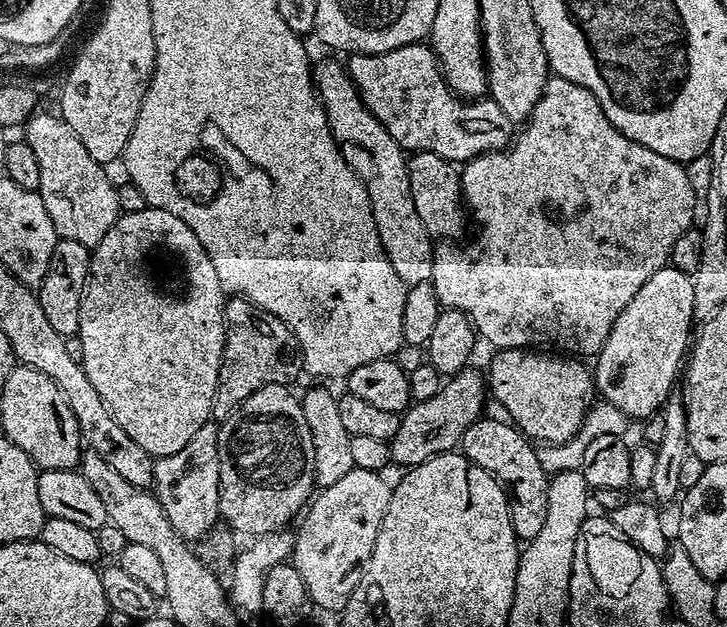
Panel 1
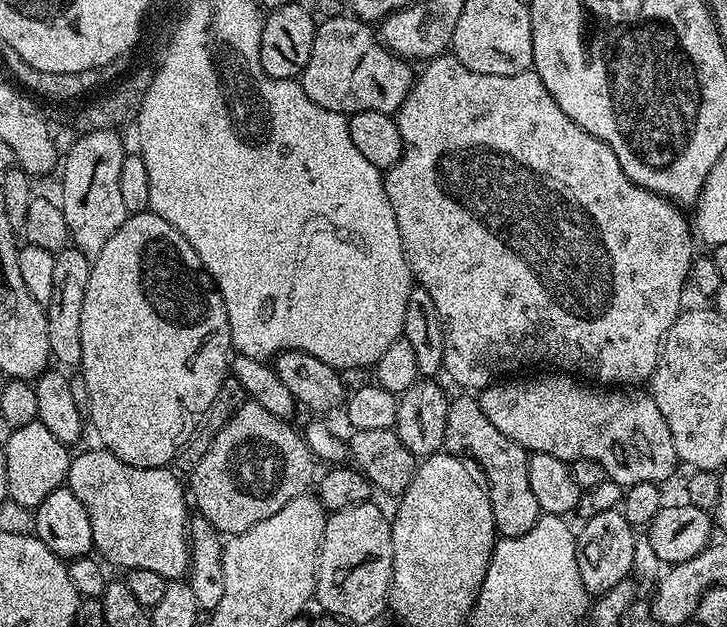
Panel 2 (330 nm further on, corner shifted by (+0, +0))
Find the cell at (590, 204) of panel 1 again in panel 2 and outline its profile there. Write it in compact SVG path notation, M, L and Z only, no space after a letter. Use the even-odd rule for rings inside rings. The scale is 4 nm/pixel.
M441 54L431 57L421 68L424 69L421 72L419 69L412 89L406 94L406 98L400 103L399 108L394 113L394 119L398 126L398 134L402 140L404 152L401 153L396 165L393 168L387 169L386 175L384 176L384 189L390 198L390 206L394 210L394 218L398 218L398 234L402 238L404 257L408 259L408 268L412 271L412 279L419 287L426 290L426 294L430 294L430 298L434 298L434 306L438 306L438 314L444 327L443 371L446 373L446 376L448 372L449 378L454 383L461 384L464 387L461 389L483 390L497 378L504 378L509 374L519 373L516 372L519 368L528 368L531 364L556 363L565 364L569 368L565 368L569 373L575 374L585 381L595 382L600 386L640 386L643 385L640 384L643 380L644 383L651 381L654 370L656 369L656 363L660 357L660 343L663 342L664 335L670 330L670 326L682 311L680 299L684 296L684 284L686 288L690 280L692 261L694 259L694 251L692 252L694 232L690 227L689 217L687 220L680 213L683 211L673 201L669 200L668 197L660 196L658 193L652 192L649 188L643 188L635 184L622 170L622 166L618 166L618 158L614 154L614 150L610 150L610 146L606 146L606 142L594 138L594 134L582 130L582 126L578 126L578 122L574 122L570 118L566 118L566 114L562 114L562 106L558 106L558 102L554 102L554 98L546 90L546 86L541 82L535 71L529 70L522 74L514 74L513 76L478 74L477 72L470 71L466 66L462 66L462 62L454 54Z

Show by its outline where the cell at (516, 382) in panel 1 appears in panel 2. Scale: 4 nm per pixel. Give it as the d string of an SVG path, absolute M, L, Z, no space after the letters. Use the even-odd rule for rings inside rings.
M568 374L563 375L536 376L533 380L508 378L503 382L493 382L479 393L478 399L486 418L490 418L490 422L494 422L506 438L518 442L529 453L550 454L569 462L578 458L594 458L594 462L602 466L605 477L621 486L642 483L659 485L662 480L671 478L672 471L678 468L678 461L674 442L670 438L670 426L666 426L662 410L658 410L654 398L647 391L609 390L604 386L581 382Z

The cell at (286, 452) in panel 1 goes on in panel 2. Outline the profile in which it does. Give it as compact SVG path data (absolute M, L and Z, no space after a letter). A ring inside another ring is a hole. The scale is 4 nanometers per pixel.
M241 403L218 430L206 454L203 454L201 460L193 466L190 471L191 503L195 511L206 517L217 532L228 536L242 534L250 530L250 526L258 526L258 522L270 518L270 514L278 514L278 510L282 510L286 502L290 502L296 496L305 495L309 491L313 483L314 457L312 451L306 446L303 435L297 429L295 432L290 425L292 424L287 419L270 414L269 410L264 410L256 403Z

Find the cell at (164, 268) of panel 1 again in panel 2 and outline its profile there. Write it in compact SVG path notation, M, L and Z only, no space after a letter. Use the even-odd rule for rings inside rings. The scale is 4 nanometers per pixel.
M134 212L127 220L122 222L120 229L112 235L102 246L102 250L91 261L92 269L86 286L86 294L82 302L82 322L80 323L80 337L82 338L82 358L78 365L79 371L86 380L89 391L90 424L96 427L100 440L105 449L114 453L122 462L130 466L168 468L173 463L178 452L185 442L191 438L191 432L198 426L199 419L206 416L211 403L218 398L220 388L229 375L230 353L233 351L230 338L230 326L228 315L222 294L216 288L212 276L204 268L202 258L178 234L166 218L162 218L157 212Z

